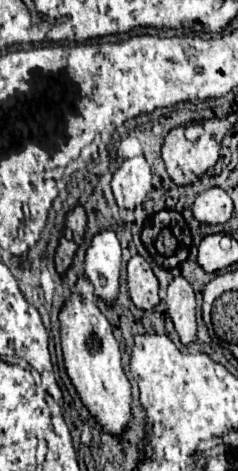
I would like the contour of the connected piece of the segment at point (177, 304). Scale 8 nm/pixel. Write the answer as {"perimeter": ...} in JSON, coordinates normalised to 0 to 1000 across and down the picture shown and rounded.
{"perimeter":[[[731,590],[723,603],[706,607],[706,667],[731,684],[731,696],[756,713],[756,726],[773,735],[798,735],[824,722],[824,637],[815,637],[815,616],[807,607],[765,590]]]}

